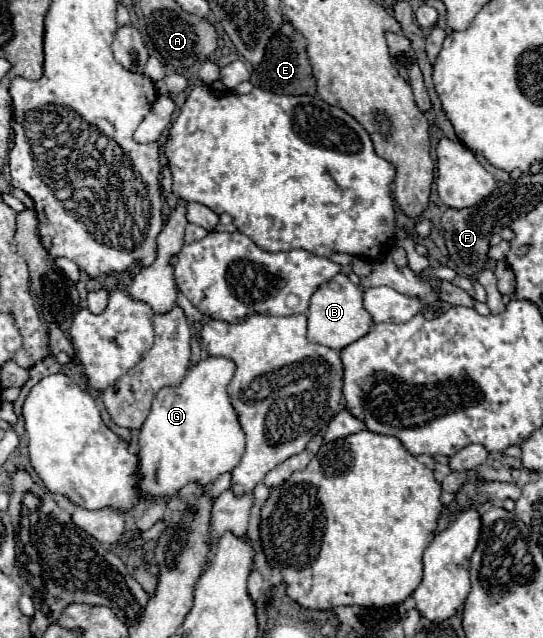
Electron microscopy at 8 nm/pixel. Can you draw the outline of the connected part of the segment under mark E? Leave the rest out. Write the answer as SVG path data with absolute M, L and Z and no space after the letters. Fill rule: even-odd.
M285 23L269 43L263 61L255 69L255 85L265 91L283 95L315 95L315 77L311 73L303 37L289 23Z

